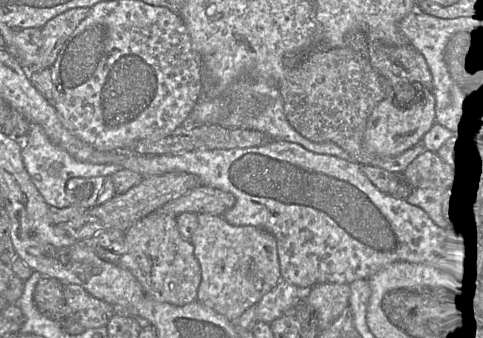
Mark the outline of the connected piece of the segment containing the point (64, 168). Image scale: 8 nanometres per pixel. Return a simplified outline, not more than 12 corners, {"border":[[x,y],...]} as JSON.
{"border":[[39,124],[21,141],[23,164],[49,206],[66,208],[71,178],[111,176],[118,164],[74,159]]}

